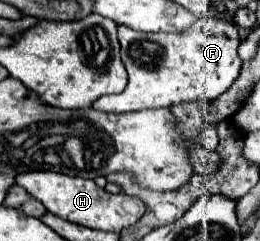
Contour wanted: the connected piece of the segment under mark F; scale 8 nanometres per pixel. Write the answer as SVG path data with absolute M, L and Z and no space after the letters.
M218 17L198 19L182 35L174 33L140 33L118 27L122 63L128 71L128 85L120 95L104 95L94 109L108 113L126 113L142 109L172 107L190 101L214 101L236 81L240 73L238 45L240 35L234 23Z

